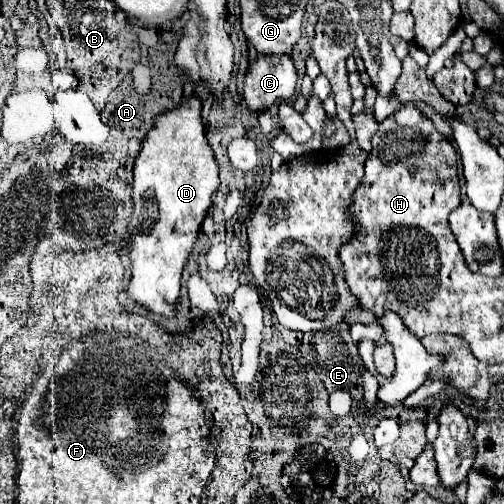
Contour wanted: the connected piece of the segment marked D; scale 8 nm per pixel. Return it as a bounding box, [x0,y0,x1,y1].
[128,96,220,316]

